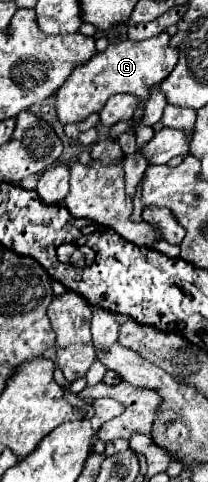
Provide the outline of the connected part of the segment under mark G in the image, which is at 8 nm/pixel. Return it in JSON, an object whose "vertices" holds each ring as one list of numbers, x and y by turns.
{"vertices":[[167,31,159,33,157,37,145,39,145,41,129,41,127,39,121,43,111,43,103,53,95,53,93,59,75,67,73,73,69,75,69,79,65,81,65,85,61,85,61,89,57,89,55,107,57,107,59,121,63,125,79,123,79,121,87,119,91,113,99,113,101,105,105,105,109,97,113,97,117,93,135,95,141,100,141,105,133,116,136,122,137,149,141,149,141,145,147,145,147,141,153,139,153,135,155,135,153,127,147,127,140,123,143,119,143,111,145,111,145,101,149,99,151,87,159,85,173,71,173,67,177,65,177,59,179,59,179,49,169,45]]}

